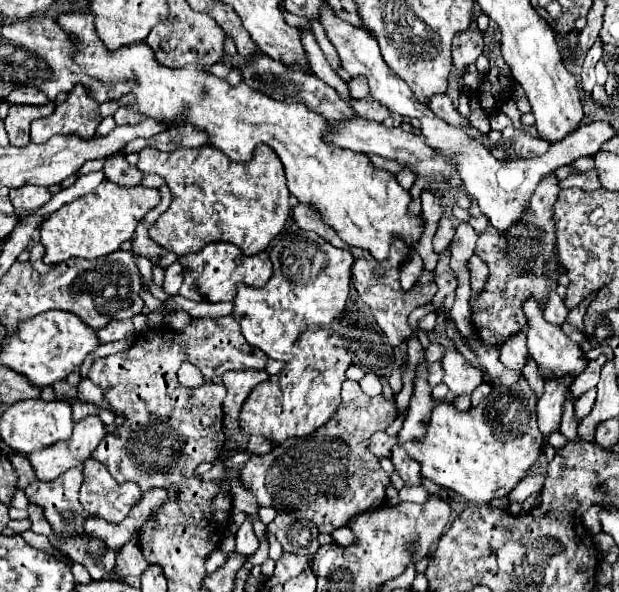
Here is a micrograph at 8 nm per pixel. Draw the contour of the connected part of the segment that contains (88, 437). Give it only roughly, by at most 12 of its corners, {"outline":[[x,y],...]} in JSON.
{"outline":[[97,415],[71,439],[29,455],[37,479],[53,481],[91,457],[105,435]]}

